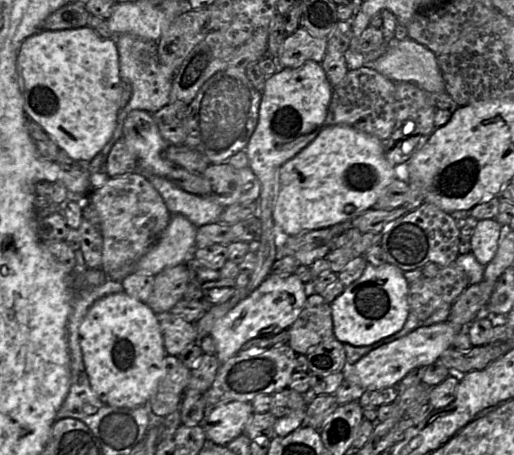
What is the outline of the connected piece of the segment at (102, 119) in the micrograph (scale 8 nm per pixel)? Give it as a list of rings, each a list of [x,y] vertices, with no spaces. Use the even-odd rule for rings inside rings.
[[[80,27],[66,30],[40,30],[30,36],[24,43],[18,54],[19,90],[22,97],[22,106],[25,116],[37,123],[56,143],[60,150],[66,152],[75,161],[91,161],[110,140],[117,124],[119,104],[121,98],[122,80],[120,78],[119,54],[113,39],[99,36],[90,27]]]

